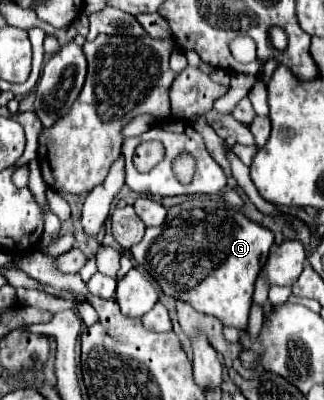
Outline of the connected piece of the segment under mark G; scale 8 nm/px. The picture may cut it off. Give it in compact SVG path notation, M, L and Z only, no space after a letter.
M195 197L181 205L171 207L167 211L165 223L161 223L159 227L149 227L141 243L131 247L131 253L135 261L149 275L153 275L153 279L161 285L165 295L185 301L201 313L217 317L225 327L235 327L239 331L245 331L255 281L269 255L273 241L275 241L273 233L267 227L247 219L241 211L221 201L213 201L209 197Z

